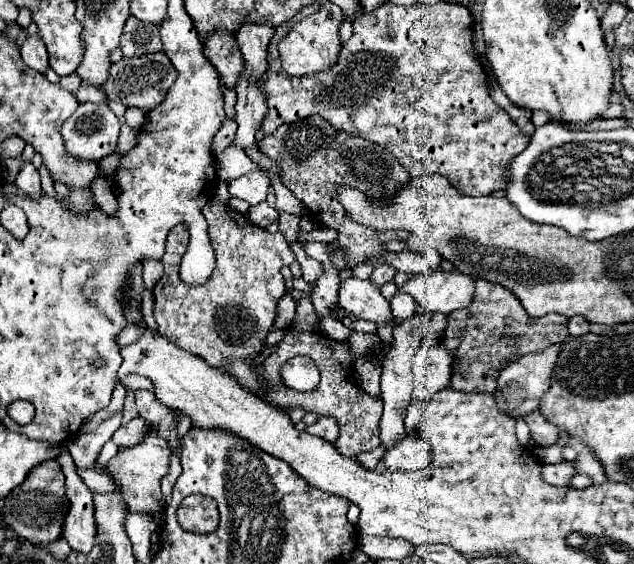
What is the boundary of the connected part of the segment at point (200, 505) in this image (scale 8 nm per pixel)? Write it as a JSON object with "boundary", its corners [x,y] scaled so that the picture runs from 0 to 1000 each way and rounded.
{"boundary":[[[297,879],[281,897],[281,926],[297,943],[334,943],[344,933],[341,890],[325,879]]]}

